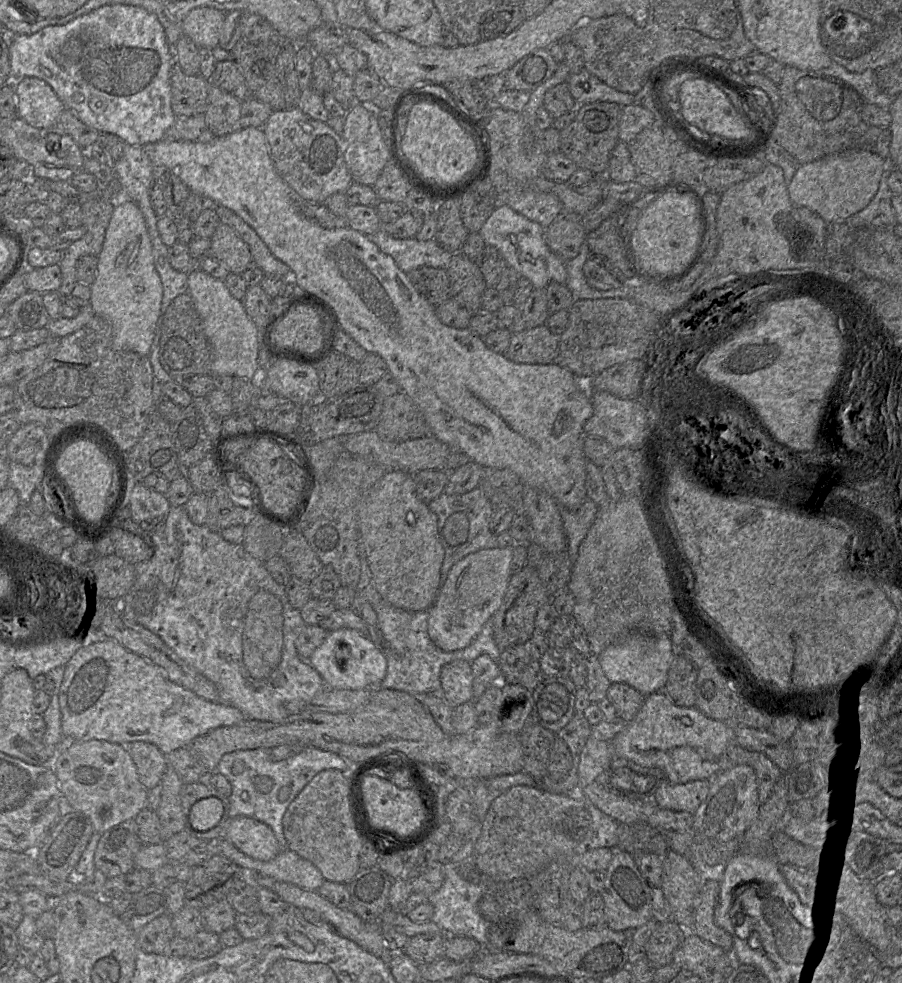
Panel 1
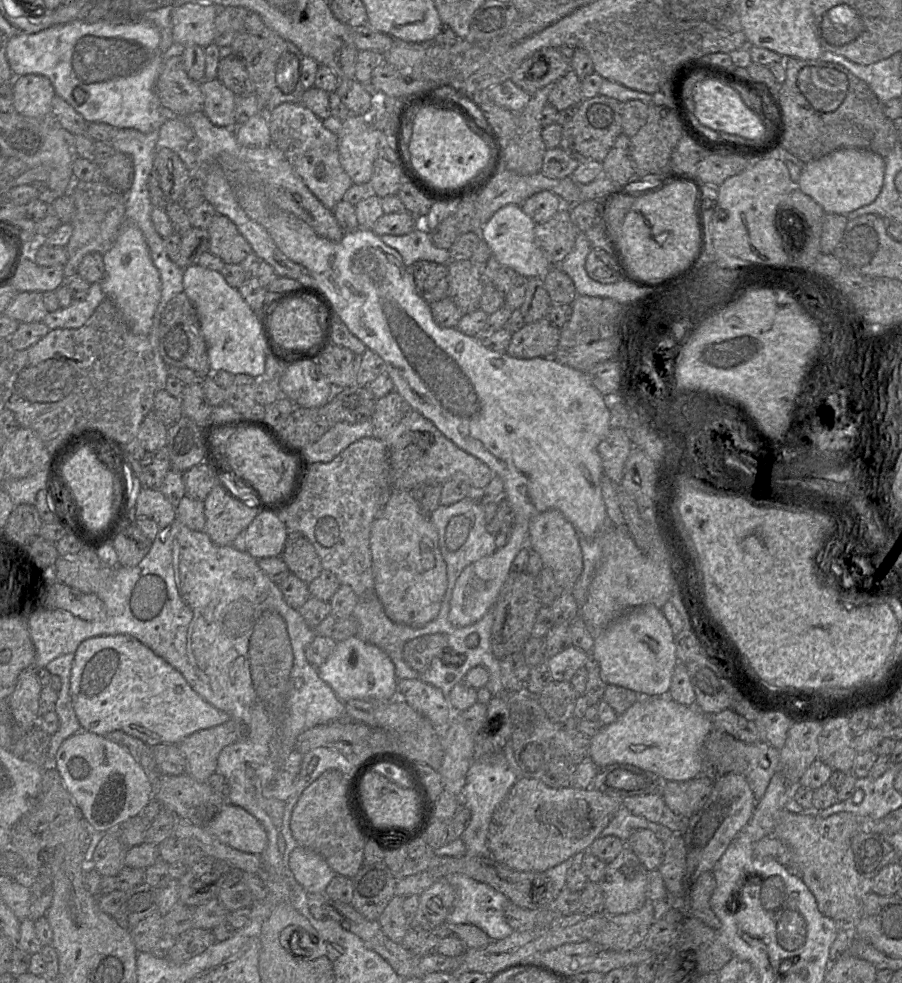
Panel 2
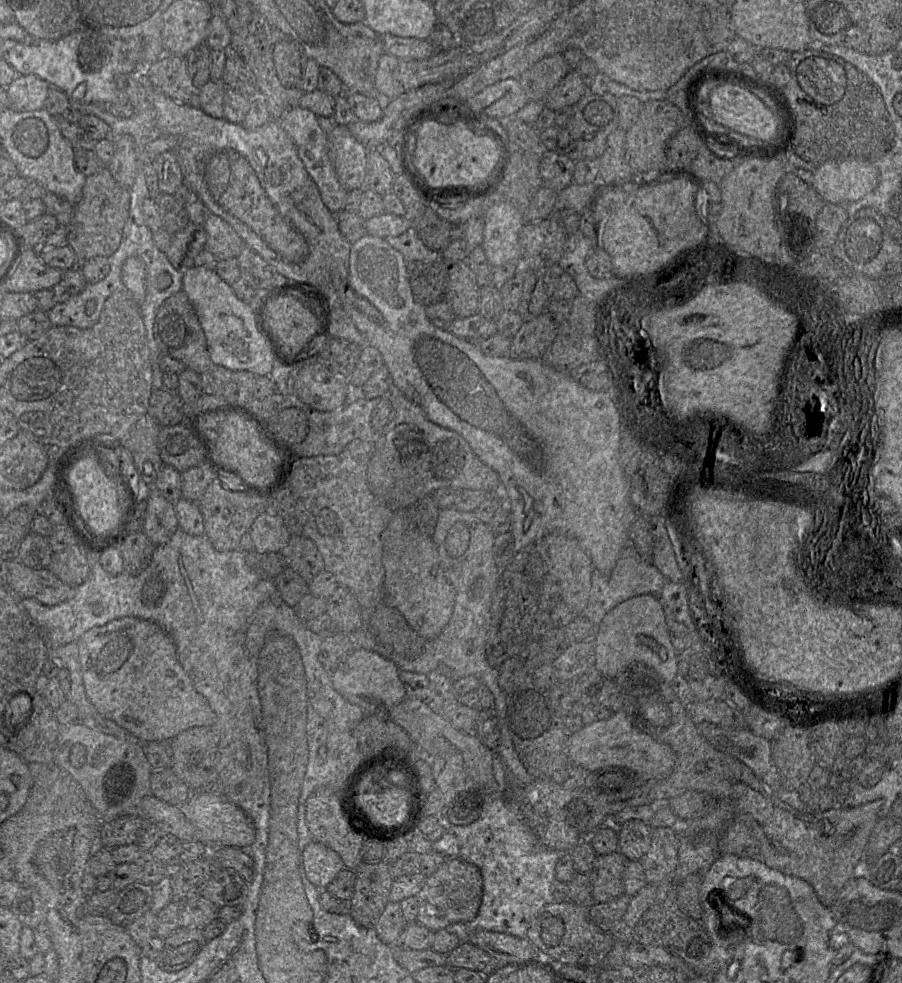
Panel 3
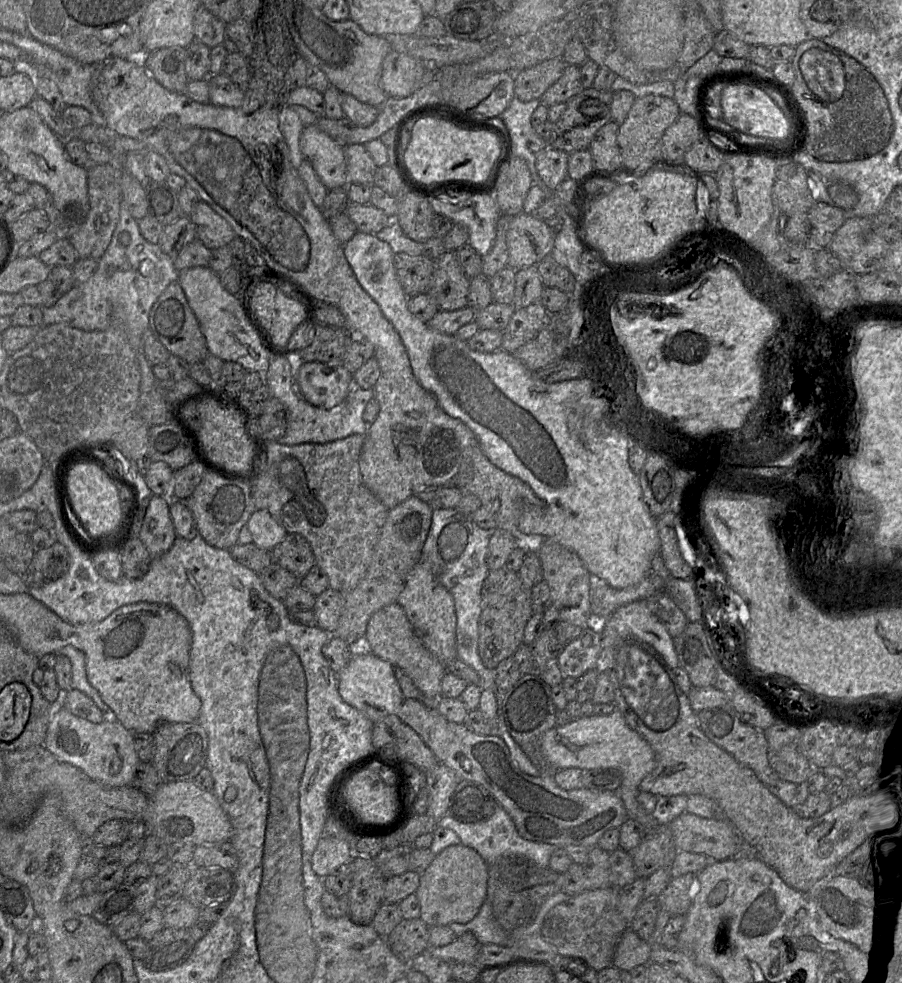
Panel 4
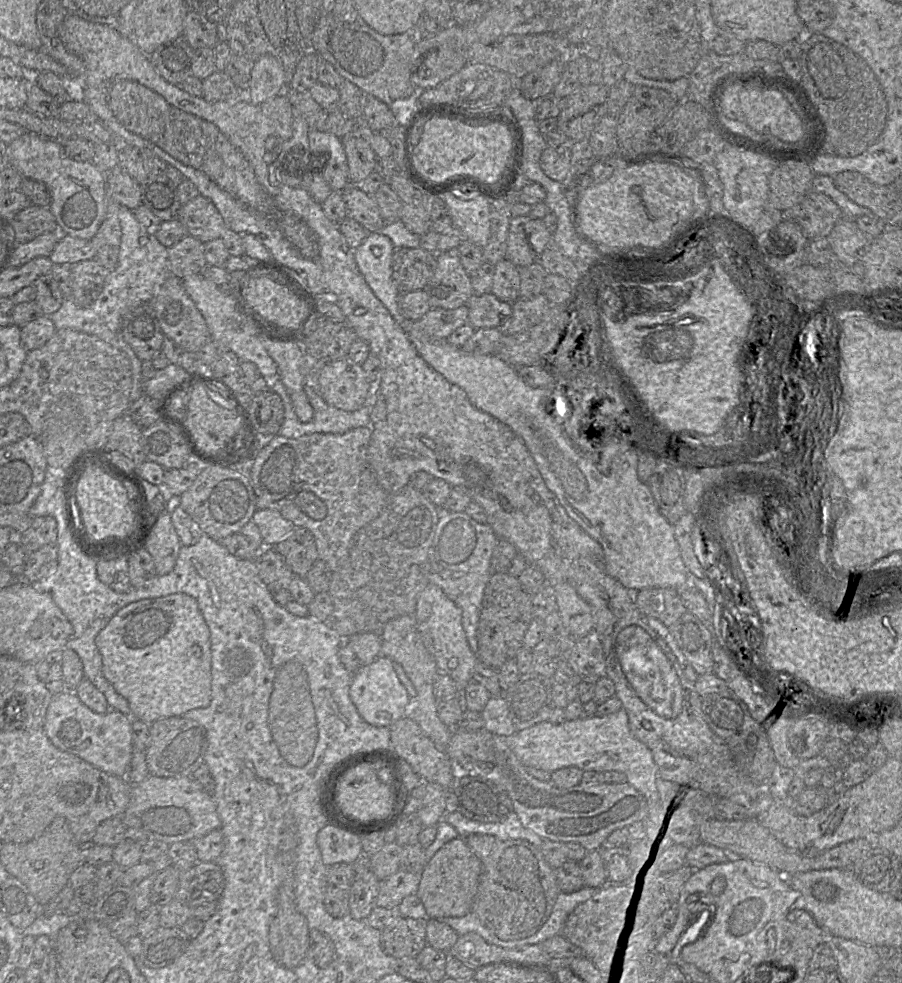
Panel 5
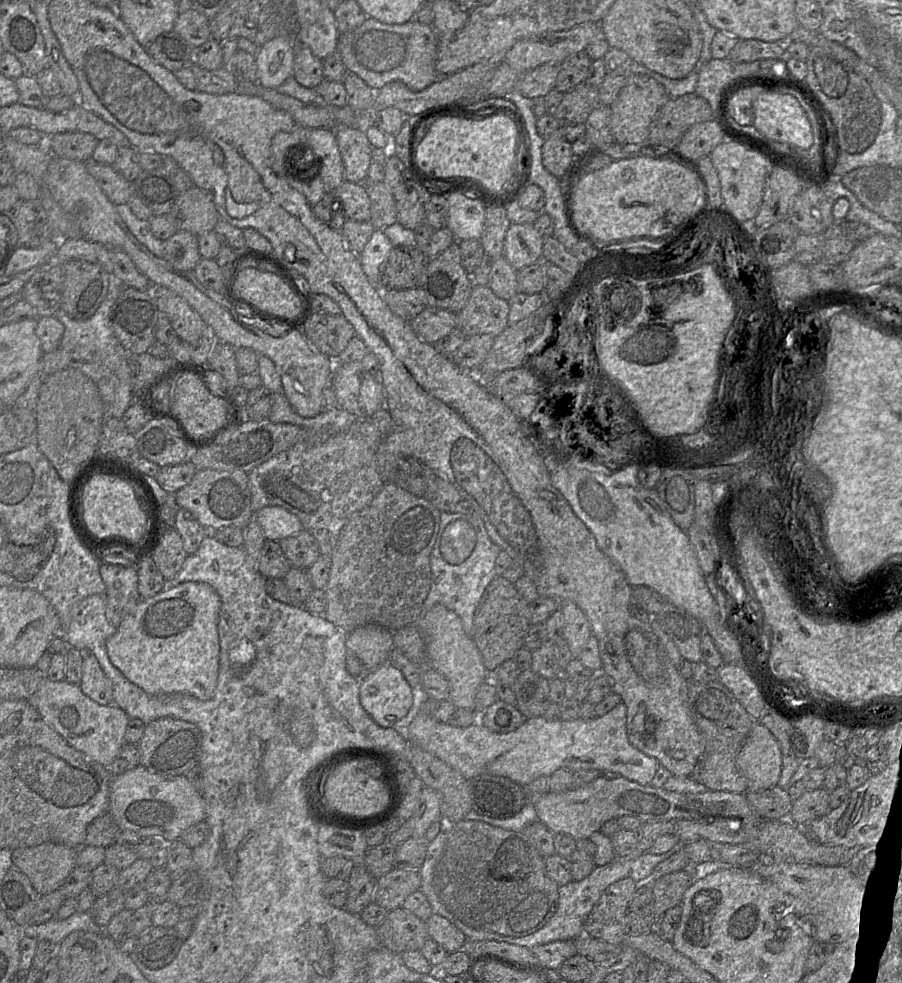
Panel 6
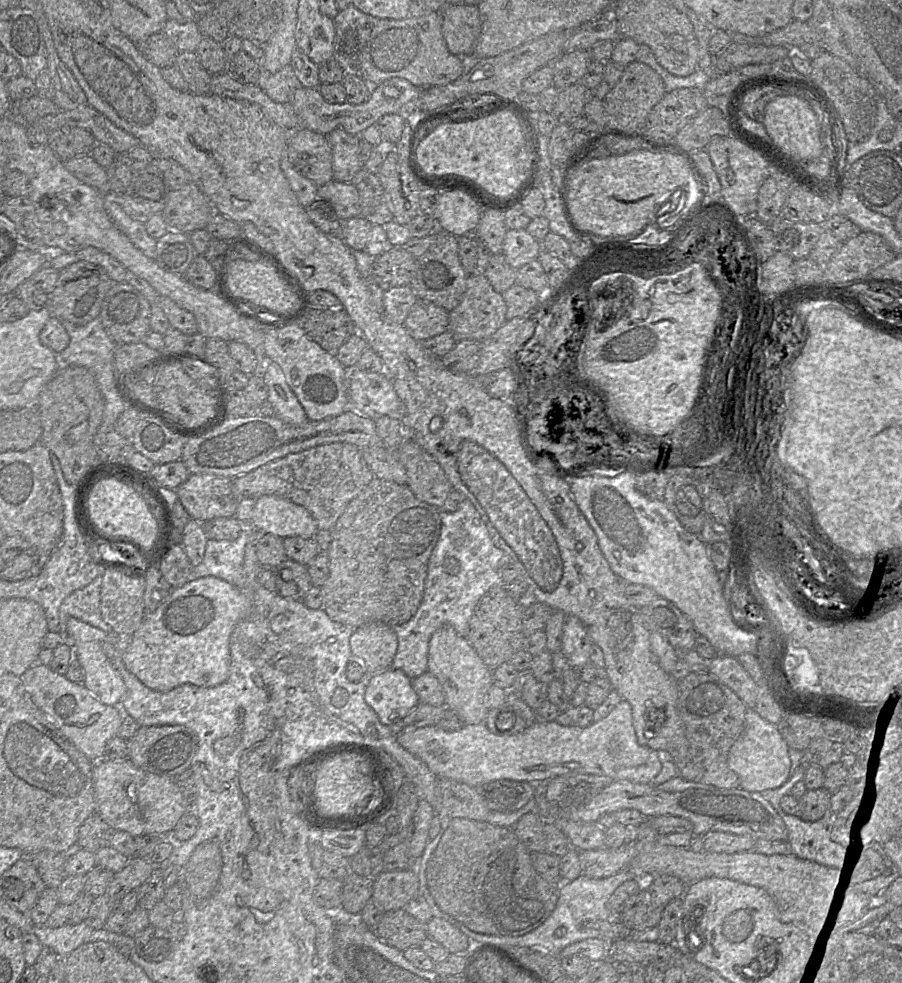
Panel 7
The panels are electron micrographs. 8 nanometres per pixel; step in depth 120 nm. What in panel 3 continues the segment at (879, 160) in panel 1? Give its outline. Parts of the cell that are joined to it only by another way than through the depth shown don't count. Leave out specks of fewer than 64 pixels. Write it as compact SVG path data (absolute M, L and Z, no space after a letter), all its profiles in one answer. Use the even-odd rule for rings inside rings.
M835 159L813 172L812 187L826 204L846 205L872 192L878 184L874 160Z

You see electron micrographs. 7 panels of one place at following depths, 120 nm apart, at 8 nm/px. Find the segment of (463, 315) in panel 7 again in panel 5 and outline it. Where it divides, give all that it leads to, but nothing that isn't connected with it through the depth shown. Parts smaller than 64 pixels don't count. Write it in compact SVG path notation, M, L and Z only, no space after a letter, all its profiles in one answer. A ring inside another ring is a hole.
M493 293L473 296L467 306L468 323L475 329L502 329L512 315L512 304L499 300Z

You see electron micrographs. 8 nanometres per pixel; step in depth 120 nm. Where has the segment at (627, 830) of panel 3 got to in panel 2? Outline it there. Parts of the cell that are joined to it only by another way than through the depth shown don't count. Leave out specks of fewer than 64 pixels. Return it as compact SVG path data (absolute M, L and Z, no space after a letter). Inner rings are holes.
M638 829L626 842L647 871L656 871L661 862L661 842L655 831Z

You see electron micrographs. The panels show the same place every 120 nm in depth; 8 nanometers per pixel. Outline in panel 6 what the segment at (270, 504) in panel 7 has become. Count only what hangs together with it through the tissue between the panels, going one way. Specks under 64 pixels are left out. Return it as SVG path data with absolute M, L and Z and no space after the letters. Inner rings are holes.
M266 506L254 513L266 540L280 541L303 529L300 519L279 506Z

